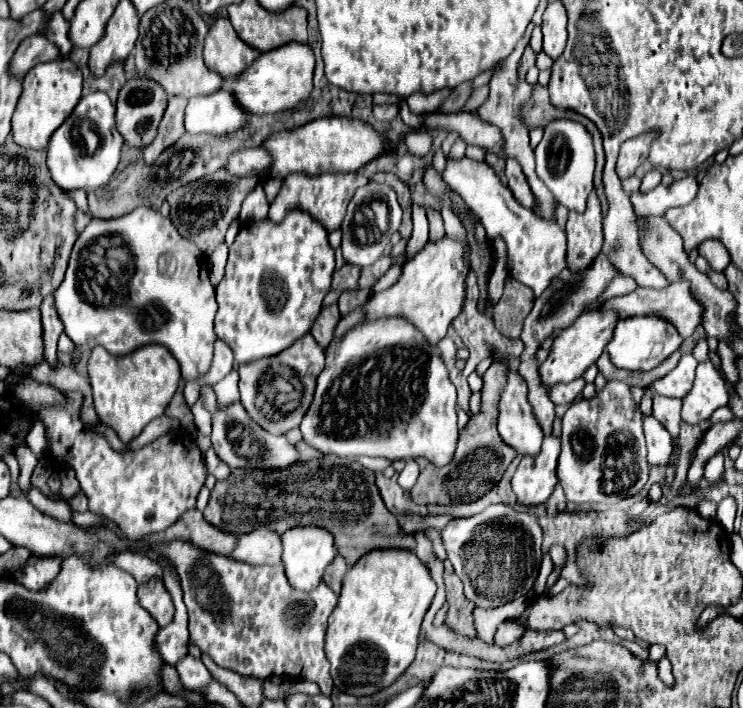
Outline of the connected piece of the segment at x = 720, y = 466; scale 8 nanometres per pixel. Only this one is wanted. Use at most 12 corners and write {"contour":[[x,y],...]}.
{"contour":[[718,453],[706,465],[708,483],[722,481],[724,455]]}

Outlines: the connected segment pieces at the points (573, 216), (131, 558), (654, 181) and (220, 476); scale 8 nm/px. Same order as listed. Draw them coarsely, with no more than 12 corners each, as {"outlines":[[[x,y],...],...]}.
{"outlines":[[[596,191],[566,223],[568,267],[586,271],[602,247]],[[122,551],[113,565],[138,584],[163,580],[160,565],[144,555]],[[658,169],[648,171],[642,179],[642,193],[660,185],[662,173]],[[212,445],[205,453],[208,472],[219,481],[231,474]]]}

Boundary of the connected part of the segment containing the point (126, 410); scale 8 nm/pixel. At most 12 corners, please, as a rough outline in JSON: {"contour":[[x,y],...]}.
{"contour":[[170,351],[88,359],[102,425],[130,443],[178,389]]}

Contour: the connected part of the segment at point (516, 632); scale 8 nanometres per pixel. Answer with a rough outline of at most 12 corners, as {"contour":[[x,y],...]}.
{"contour":[[504,621],[496,645],[512,645],[528,631],[520,621]]}

